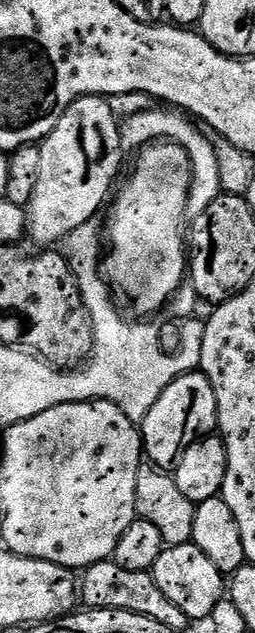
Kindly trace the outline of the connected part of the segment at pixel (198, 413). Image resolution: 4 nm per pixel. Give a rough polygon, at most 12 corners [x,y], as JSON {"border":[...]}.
{"border":[[202,370],[178,375],[141,424],[143,450],[174,468],[219,426]]}

